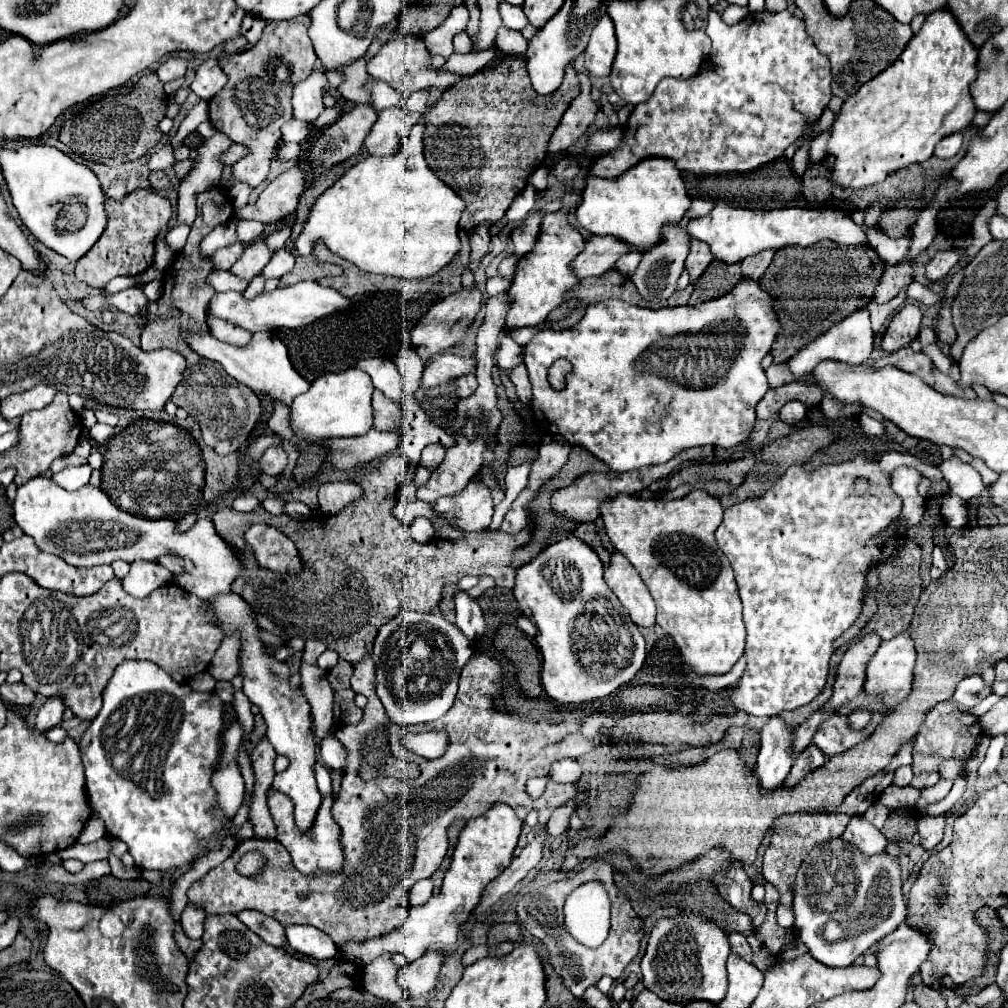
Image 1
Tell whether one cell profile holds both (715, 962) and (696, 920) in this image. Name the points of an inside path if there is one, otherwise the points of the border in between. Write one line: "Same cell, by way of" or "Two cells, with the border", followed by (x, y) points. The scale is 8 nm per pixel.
Same cell, by way of (723, 950)

